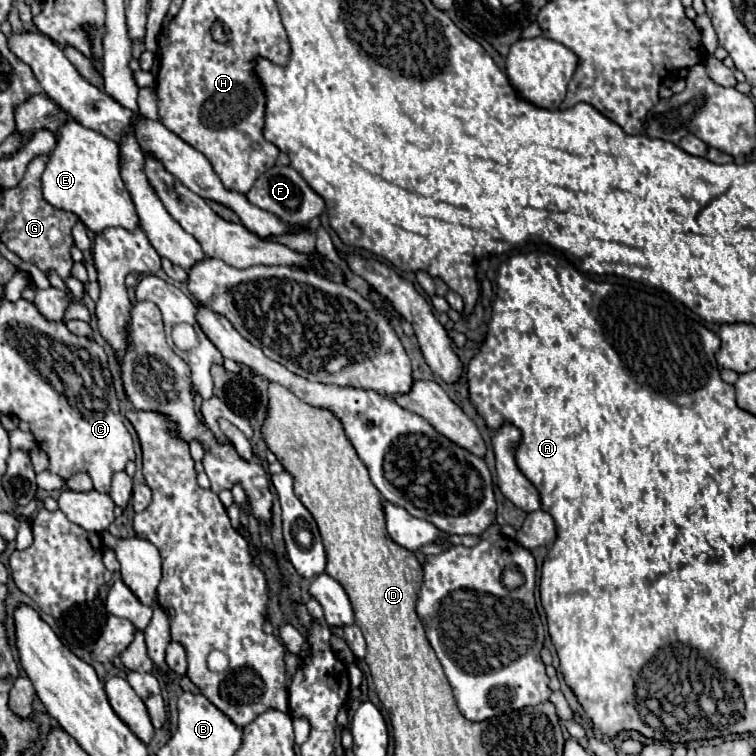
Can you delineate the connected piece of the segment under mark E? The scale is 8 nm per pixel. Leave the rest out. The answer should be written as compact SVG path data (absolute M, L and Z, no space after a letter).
M67 120L59 130L57 144L49 154L49 162L41 176L41 188L43 198L51 206L73 212L95 234L111 226L121 226L127 230L139 226L135 206L119 174L117 144L75 120Z

